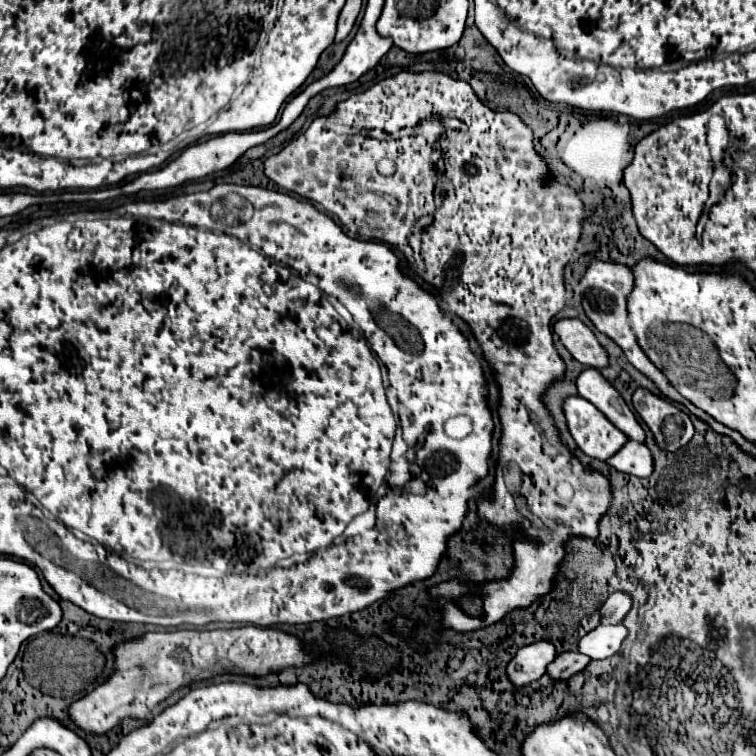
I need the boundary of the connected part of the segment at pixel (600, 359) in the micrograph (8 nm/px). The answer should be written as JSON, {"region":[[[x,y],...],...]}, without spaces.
{"region":[[[559,319],[553,323],[553,333],[559,337],[563,347],[587,367],[607,367],[607,353],[599,345],[597,337],[579,319]]]}

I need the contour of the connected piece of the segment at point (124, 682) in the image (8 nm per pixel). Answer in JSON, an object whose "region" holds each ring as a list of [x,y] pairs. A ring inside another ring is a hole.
{"region":[[[253,625],[215,631],[181,629],[171,633],[147,633],[143,639],[117,645],[113,653],[117,661],[111,679],[69,707],[71,719],[89,733],[107,733],[123,717],[145,719],[151,707],[187,683],[211,679],[223,673],[265,675],[291,665],[301,667],[311,659],[303,651],[297,637],[279,629],[263,629]]]}

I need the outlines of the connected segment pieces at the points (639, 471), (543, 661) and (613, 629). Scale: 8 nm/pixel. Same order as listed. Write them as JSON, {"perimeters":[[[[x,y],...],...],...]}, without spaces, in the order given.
{"perimeters":[[[[627,441],[613,457],[605,461],[609,467],[617,469],[619,473],[633,475],[633,477],[649,477],[653,471],[653,459],[649,449],[643,443]]],[[[547,641],[527,645],[507,665],[507,677],[515,687],[525,687],[545,675],[547,665],[555,659],[555,647]]],[[[621,623],[619,625],[599,625],[597,629],[587,633],[579,641],[577,651],[587,655],[593,661],[607,659],[619,651],[625,637],[627,637],[627,629]]]]}

